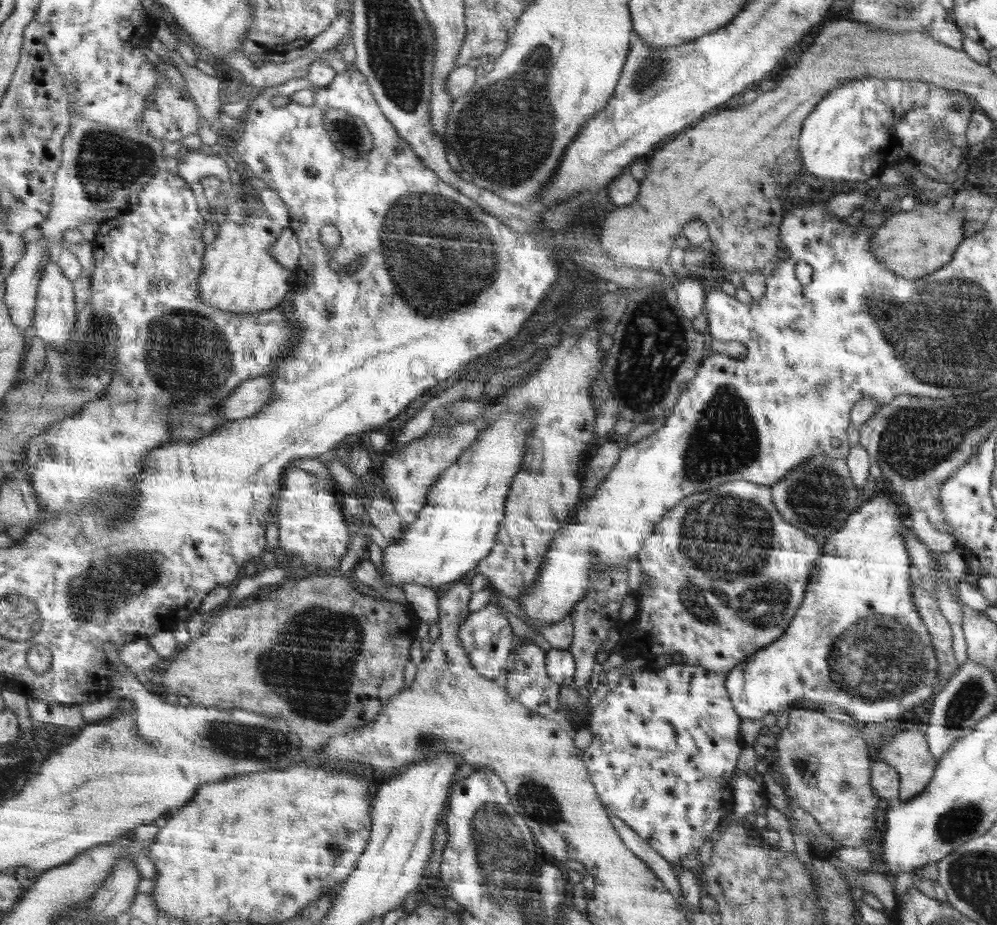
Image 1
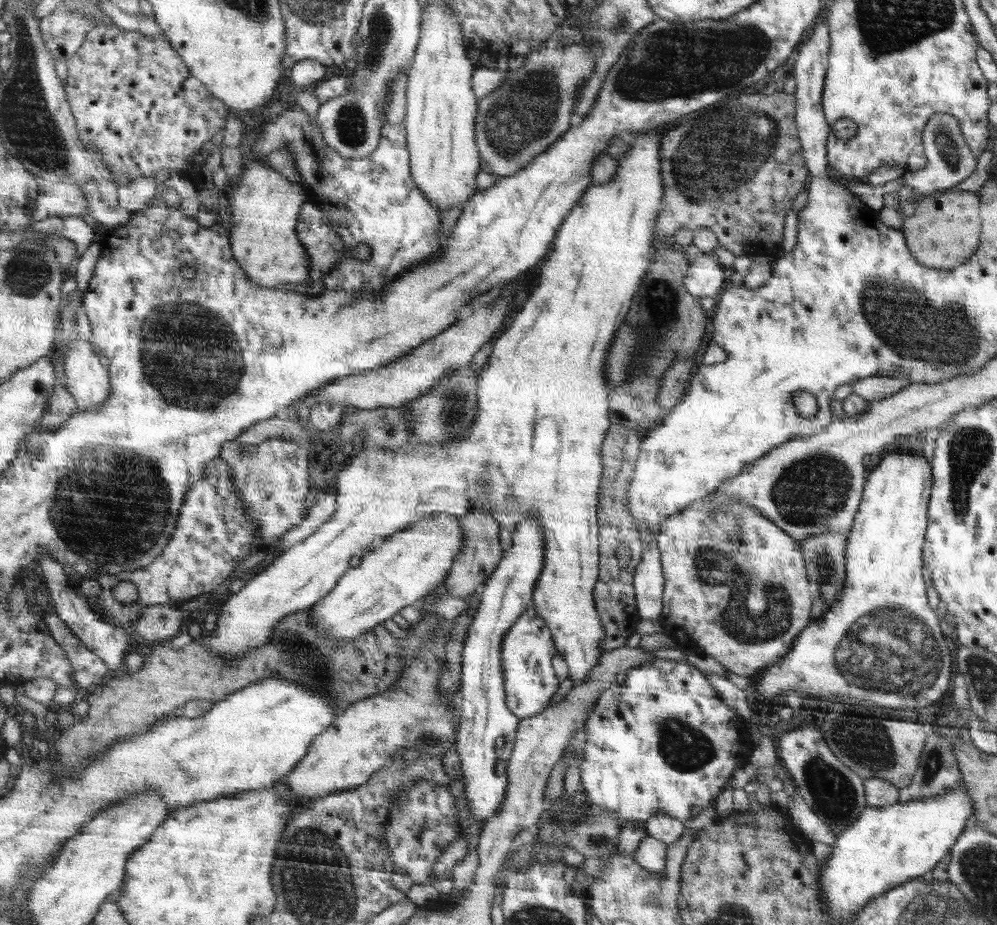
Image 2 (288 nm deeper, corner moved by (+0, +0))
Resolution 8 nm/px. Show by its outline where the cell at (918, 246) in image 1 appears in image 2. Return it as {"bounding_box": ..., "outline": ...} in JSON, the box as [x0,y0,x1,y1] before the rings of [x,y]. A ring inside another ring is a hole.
{"bounding_box":[899,192,981,270],"outline":[[[935,192],[927,198],[917,198],[913,202],[915,212],[909,218],[903,218],[899,232],[907,242],[907,250],[923,268],[931,270],[953,270],[967,262],[977,246],[981,234],[979,220],[979,196],[973,192]]]}

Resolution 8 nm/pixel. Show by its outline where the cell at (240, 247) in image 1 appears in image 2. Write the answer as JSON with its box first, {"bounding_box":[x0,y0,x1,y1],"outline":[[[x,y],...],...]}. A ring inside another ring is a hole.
{"bounding_box":[231,162,311,290],"outline":[[[251,162],[247,172],[243,174],[241,184],[237,190],[233,190],[231,200],[231,248],[235,254],[235,260],[245,270],[247,280],[257,288],[267,290],[279,290],[279,288],[291,288],[291,286],[307,286],[311,276],[311,258],[299,238],[299,216],[303,210],[303,204],[307,202],[307,194],[303,188],[295,184],[295,180],[285,180],[281,172],[277,172],[269,162]]]}

